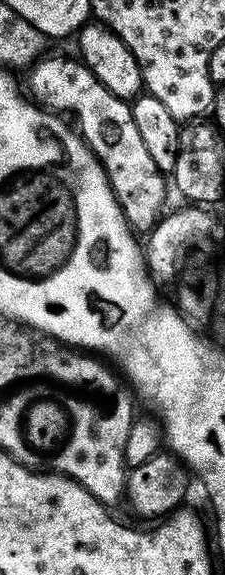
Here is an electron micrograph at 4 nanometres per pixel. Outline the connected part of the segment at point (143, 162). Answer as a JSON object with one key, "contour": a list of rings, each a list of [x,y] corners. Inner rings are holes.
{"contour":[[[45,55],[33,62],[27,74],[29,78],[24,88],[36,104],[61,115],[74,113],[77,116],[76,128],[104,167],[109,185],[130,226],[137,231],[152,230],[162,216],[161,204],[165,201],[167,177],[157,170],[155,161],[147,152],[147,146],[139,135],[139,127],[135,127],[130,102],[124,97],[111,95],[111,91],[107,91],[107,87],[103,87],[103,83],[99,83],[89,68],[77,59],[72,61],[69,57]]]}

